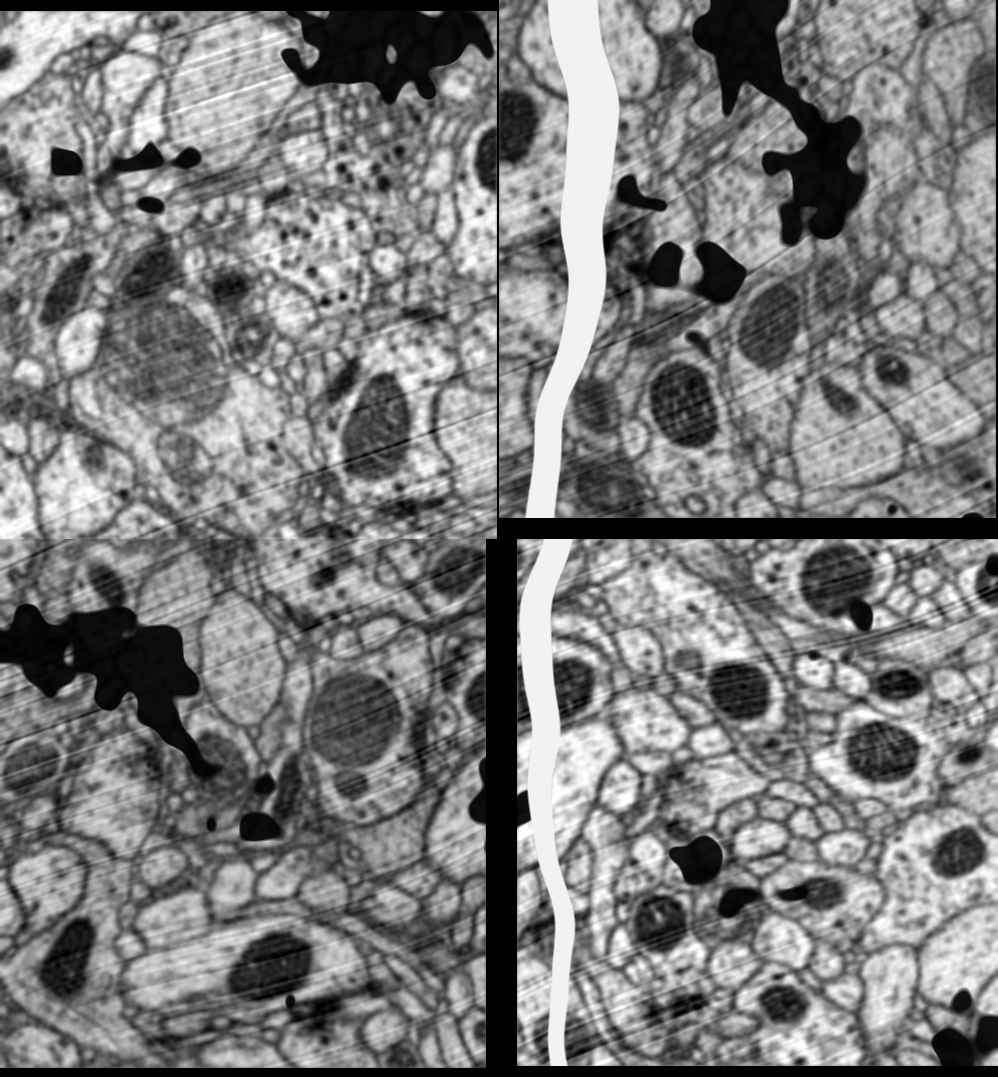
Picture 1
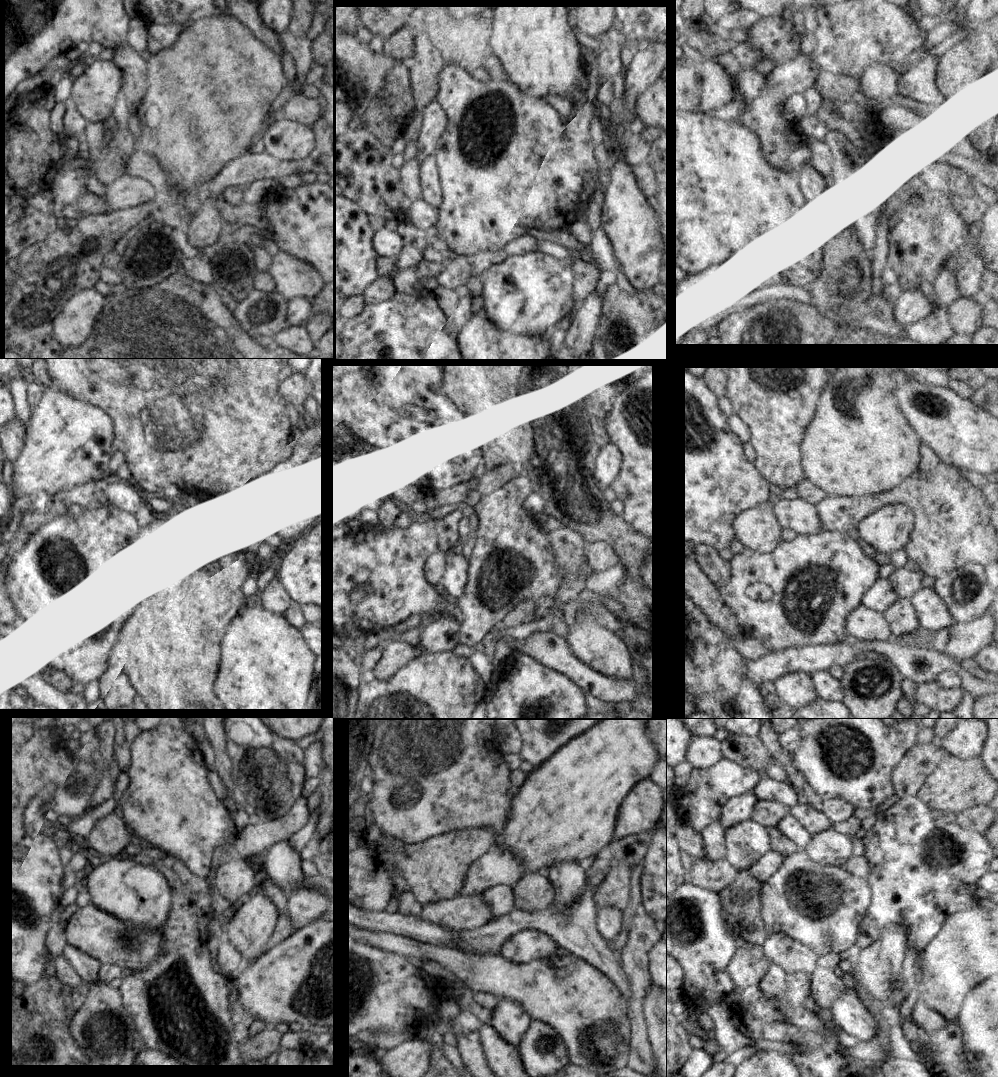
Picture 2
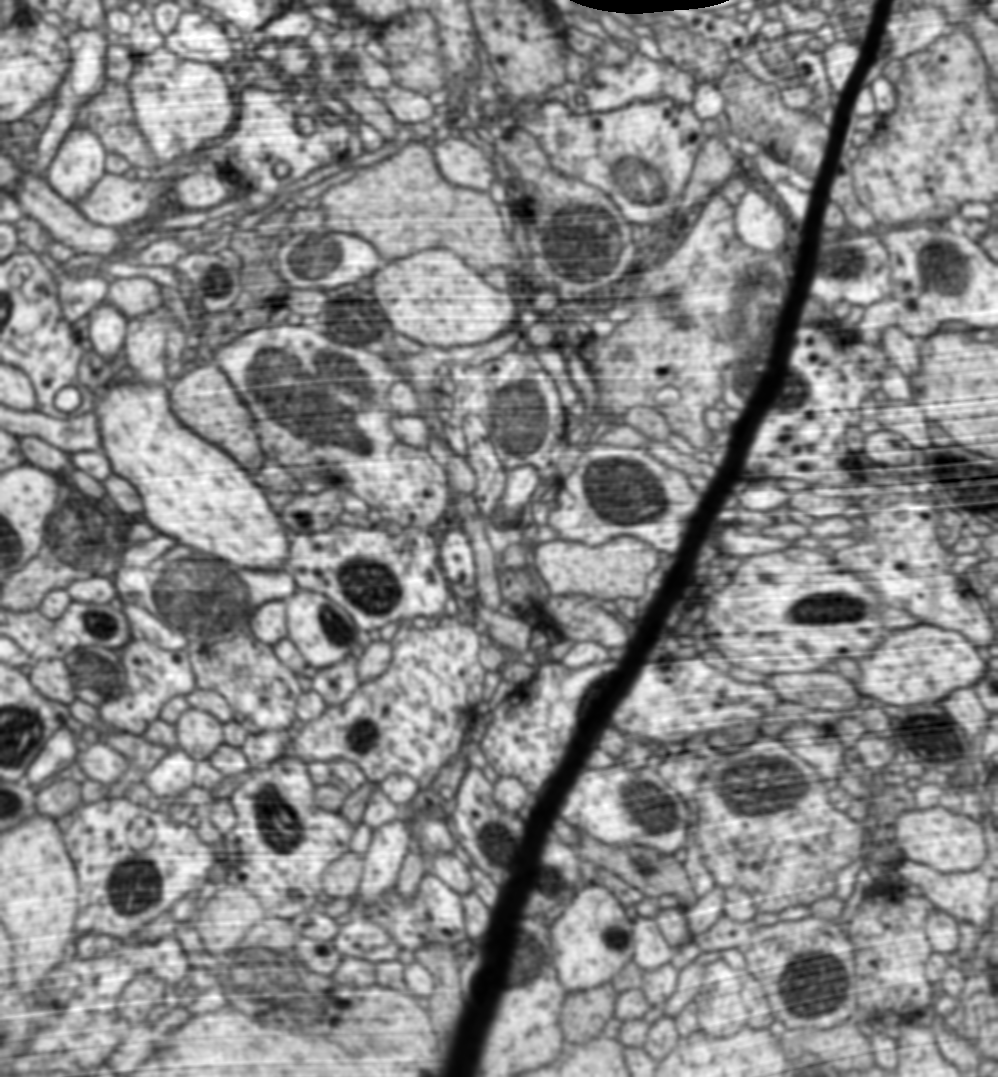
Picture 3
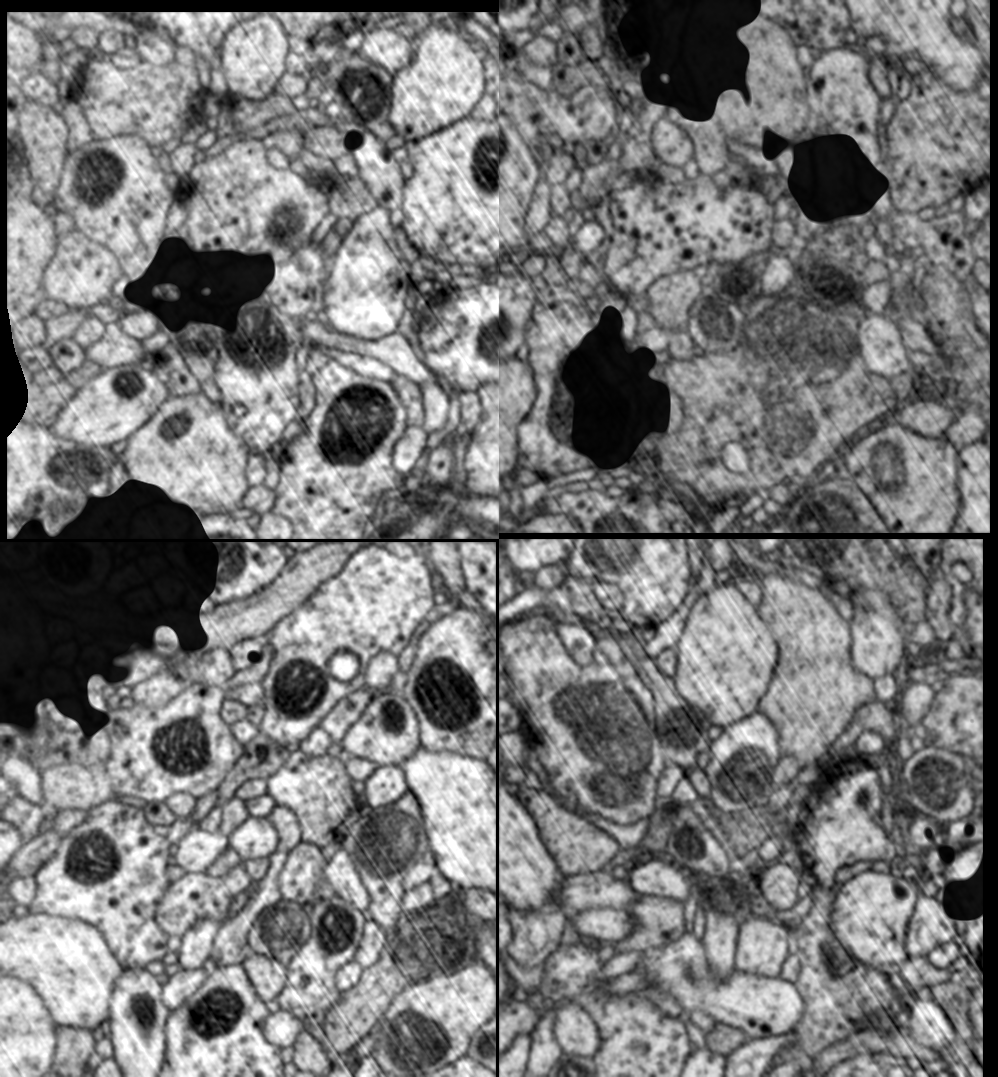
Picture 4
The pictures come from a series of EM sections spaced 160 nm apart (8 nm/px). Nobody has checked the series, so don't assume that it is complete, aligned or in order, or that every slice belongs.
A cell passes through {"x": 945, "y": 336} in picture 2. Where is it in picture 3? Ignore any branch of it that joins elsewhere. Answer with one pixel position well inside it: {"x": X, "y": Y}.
{"x": 651, "y": 949}

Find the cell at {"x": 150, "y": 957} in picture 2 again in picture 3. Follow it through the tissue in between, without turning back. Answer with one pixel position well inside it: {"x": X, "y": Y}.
{"x": 199, "y": 38}

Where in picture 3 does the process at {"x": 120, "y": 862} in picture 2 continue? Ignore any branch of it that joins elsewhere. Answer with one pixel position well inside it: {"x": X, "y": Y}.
{"x": 179, "y": 103}

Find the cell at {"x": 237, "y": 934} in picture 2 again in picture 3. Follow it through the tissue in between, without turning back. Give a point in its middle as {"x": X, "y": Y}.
{"x": 114, "y": 201}

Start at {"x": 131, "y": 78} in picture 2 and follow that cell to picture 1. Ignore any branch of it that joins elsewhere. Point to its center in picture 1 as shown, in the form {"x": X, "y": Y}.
{"x": 149, "y": 128}

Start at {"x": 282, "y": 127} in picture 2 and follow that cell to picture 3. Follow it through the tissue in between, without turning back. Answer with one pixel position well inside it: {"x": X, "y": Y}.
{"x": 885, "y": 447}

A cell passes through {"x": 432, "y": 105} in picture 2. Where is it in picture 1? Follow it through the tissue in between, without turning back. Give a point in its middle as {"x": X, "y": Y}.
{"x": 436, "y": 178}

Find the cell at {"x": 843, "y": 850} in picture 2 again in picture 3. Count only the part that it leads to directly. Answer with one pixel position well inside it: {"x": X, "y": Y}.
{"x": 173, "y": 776}

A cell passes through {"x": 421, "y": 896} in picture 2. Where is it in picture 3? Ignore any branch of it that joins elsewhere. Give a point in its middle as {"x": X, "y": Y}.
{"x": 206, "y": 407}

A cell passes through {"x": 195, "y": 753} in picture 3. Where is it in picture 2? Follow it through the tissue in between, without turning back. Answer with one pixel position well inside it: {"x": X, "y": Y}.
{"x": 747, "y": 843}

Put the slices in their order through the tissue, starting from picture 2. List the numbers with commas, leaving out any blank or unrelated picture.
2, 1, 4, 3

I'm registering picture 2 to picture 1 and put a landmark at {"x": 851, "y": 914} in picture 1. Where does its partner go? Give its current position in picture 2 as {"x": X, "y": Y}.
{"x": 839, "y": 919}

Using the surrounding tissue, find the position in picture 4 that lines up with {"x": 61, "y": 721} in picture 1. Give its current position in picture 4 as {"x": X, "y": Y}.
{"x": 919, "y": 737}

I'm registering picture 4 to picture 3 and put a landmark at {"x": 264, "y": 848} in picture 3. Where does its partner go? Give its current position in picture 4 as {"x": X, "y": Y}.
{"x": 161, "y": 763}

